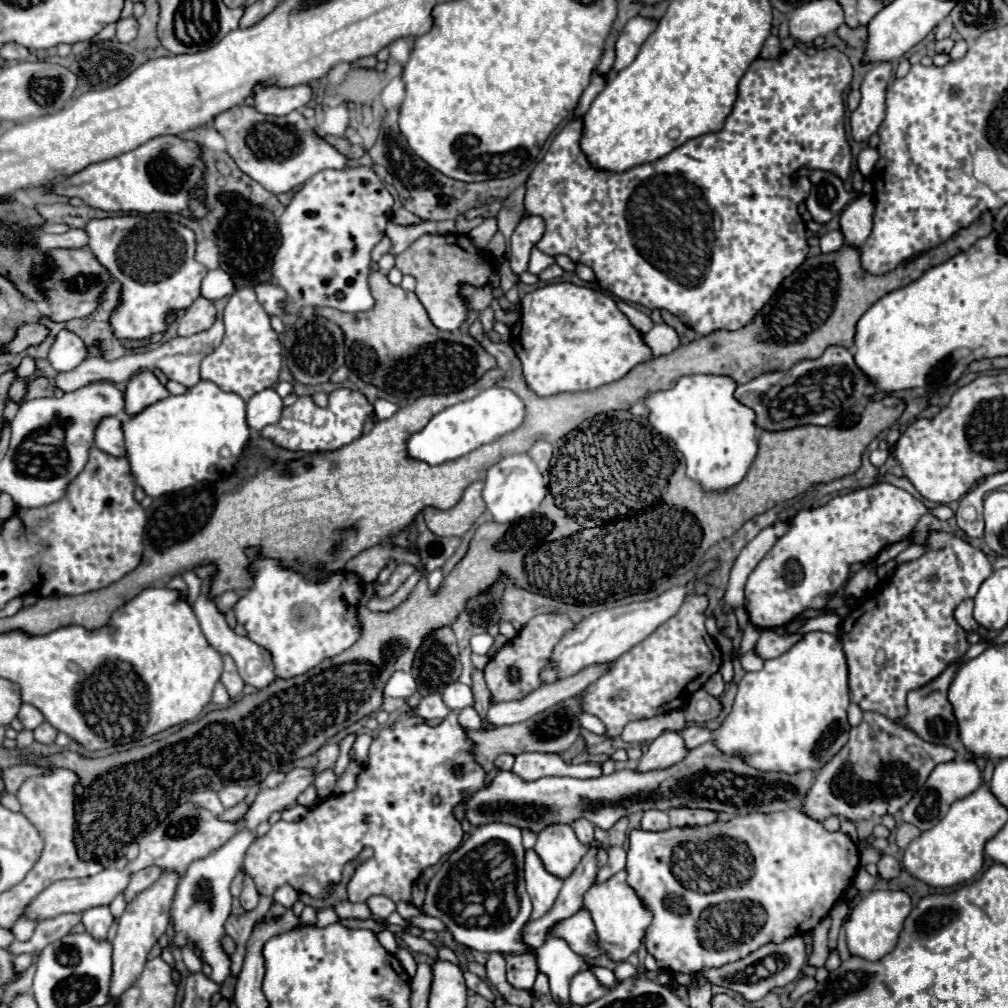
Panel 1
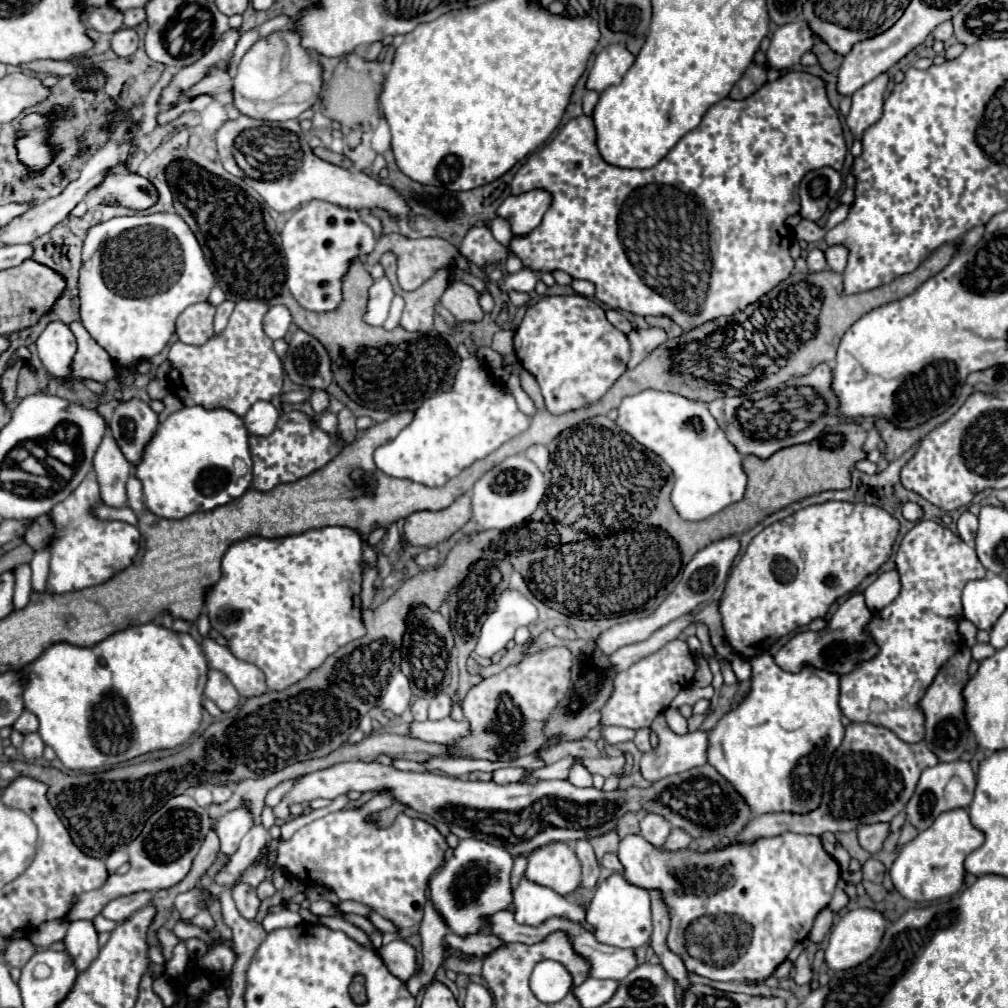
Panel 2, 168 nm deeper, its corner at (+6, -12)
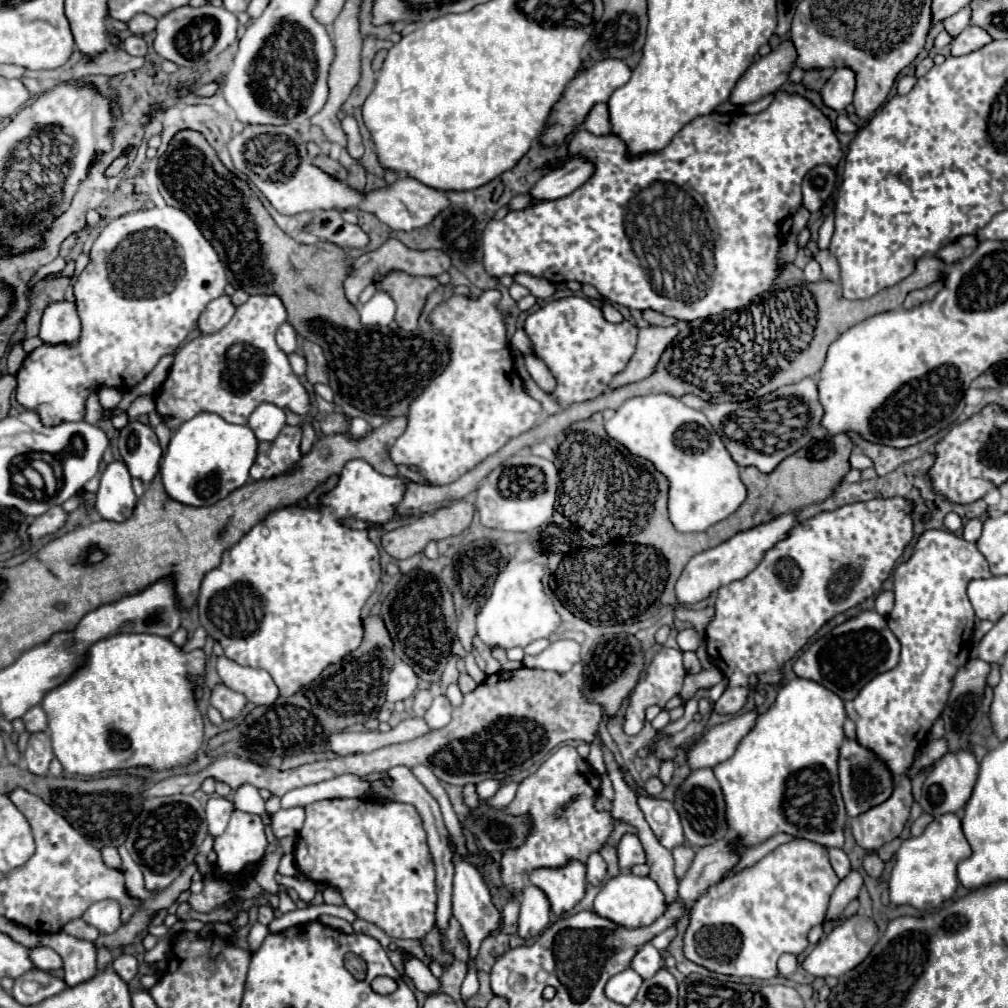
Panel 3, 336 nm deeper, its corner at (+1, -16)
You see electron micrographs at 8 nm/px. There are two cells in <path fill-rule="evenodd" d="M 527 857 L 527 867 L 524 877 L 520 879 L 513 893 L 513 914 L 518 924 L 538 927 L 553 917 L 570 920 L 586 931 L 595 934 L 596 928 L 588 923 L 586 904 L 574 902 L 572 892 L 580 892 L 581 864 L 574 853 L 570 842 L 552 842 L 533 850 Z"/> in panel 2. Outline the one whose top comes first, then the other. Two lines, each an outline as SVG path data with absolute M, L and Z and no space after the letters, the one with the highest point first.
M570 842L545 844L526 857L527 880L550 888L559 896L572 898L572 892L580 892L581 864Z
M522 877L513 893L514 919L518 924L538 927L545 920L561 917L594 935L596 928L587 921L586 904L574 899L556 895L550 888Z

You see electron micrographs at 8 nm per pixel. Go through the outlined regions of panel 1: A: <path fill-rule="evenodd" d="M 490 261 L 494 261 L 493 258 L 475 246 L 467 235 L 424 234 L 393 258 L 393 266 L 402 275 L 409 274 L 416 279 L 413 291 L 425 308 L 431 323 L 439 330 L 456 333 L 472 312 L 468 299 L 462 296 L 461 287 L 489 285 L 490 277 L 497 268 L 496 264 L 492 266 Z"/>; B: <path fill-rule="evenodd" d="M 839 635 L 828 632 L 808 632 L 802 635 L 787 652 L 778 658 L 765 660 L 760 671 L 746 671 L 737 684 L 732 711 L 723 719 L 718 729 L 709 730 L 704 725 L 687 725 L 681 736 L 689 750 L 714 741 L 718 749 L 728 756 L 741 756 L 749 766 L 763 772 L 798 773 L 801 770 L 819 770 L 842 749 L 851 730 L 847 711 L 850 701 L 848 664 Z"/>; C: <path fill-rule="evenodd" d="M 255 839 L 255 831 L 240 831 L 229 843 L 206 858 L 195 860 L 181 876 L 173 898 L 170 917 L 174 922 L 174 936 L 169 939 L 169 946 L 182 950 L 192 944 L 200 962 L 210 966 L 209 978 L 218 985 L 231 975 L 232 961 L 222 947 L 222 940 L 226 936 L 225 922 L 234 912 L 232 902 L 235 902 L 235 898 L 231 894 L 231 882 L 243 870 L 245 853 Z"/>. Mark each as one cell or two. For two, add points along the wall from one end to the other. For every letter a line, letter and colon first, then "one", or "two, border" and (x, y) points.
A: one
B: one
C: one

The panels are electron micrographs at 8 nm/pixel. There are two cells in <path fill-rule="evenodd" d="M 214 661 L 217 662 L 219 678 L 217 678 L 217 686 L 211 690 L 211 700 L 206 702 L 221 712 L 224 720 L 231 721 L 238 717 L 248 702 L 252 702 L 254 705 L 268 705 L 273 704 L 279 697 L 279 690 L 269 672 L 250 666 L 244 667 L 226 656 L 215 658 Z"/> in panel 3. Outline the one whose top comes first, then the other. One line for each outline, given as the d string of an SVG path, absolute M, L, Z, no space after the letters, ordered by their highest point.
M226 656L215 658L214 661L217 662L219 672L218 682L225 684L230 690L240 692L248 702L268 705L279 697L279 690L269 672L250 666L244 667Z
M217 681L216 685L211 690L211 700L206 702L221 712L224 720L231 721L242 713L245 704L248 703L248 699L240 692L230 690L223 683Z

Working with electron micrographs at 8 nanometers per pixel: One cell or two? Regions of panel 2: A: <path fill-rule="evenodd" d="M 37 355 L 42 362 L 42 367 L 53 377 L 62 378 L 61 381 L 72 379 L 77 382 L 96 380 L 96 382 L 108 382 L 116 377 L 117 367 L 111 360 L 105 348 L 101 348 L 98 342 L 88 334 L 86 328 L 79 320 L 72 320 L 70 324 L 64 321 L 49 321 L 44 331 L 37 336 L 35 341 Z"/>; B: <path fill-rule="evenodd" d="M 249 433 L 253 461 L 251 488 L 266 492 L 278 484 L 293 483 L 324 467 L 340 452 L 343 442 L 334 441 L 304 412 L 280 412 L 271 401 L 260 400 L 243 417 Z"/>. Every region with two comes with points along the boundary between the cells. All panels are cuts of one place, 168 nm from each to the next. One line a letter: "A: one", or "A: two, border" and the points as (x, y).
A: two, border (69, 325), (68, 327), (76, 340), (76, 351), (69, 364), (69, 375), (71, 378)
B: two, border (281, 413), (275, 423), (275, 427), (268, 435), (249, 435)

